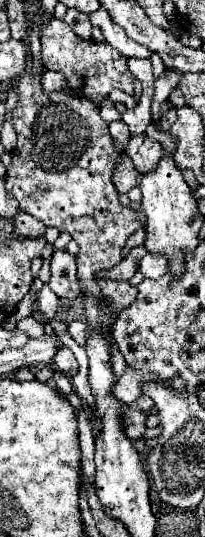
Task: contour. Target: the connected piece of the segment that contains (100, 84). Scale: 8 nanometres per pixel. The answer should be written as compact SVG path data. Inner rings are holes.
M53 18L41 32L41 46L45 68L61 72L67 78L73 94L89 98L97 106L101 106L103 98L107 98L111 88L119 88L127 94L133 94L133 74L127 68L127 58L109 42L81 40L71 28L67 28L63 20Z

